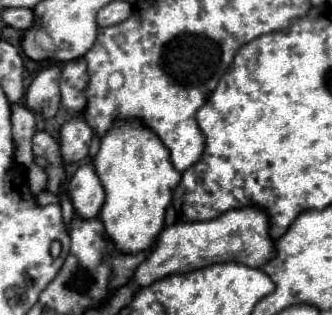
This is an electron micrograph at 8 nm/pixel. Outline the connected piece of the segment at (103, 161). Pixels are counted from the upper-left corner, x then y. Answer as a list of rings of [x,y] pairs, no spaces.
[[[115,120],[113,128],[101,138],[101,148],[93,164],[105,188],[105,204],[99,216],[107,236],[121,252],[135,254],[149,248],[163,230],[165,210],[173,188],[181,180],[181,172],[171,164],[167,146],[141,120]]]

